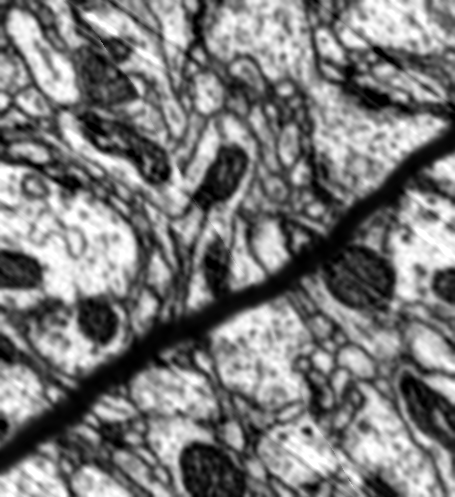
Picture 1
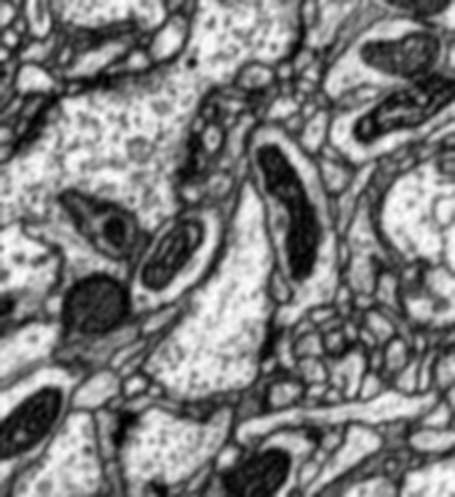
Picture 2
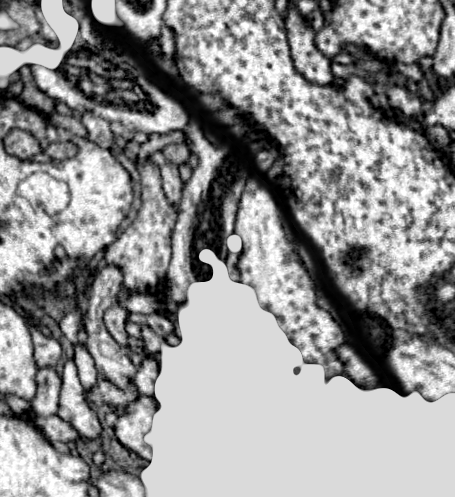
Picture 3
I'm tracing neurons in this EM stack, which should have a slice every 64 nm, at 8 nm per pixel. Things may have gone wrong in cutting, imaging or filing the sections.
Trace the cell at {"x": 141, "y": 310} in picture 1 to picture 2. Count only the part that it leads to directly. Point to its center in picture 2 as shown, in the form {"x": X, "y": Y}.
{"x": 386, "y": 293}

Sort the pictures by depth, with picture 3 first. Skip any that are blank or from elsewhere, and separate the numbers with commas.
3, 2, 1

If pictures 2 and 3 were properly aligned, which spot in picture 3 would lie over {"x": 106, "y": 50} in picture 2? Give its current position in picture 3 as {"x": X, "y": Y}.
{"x": 375, "y": 78}

